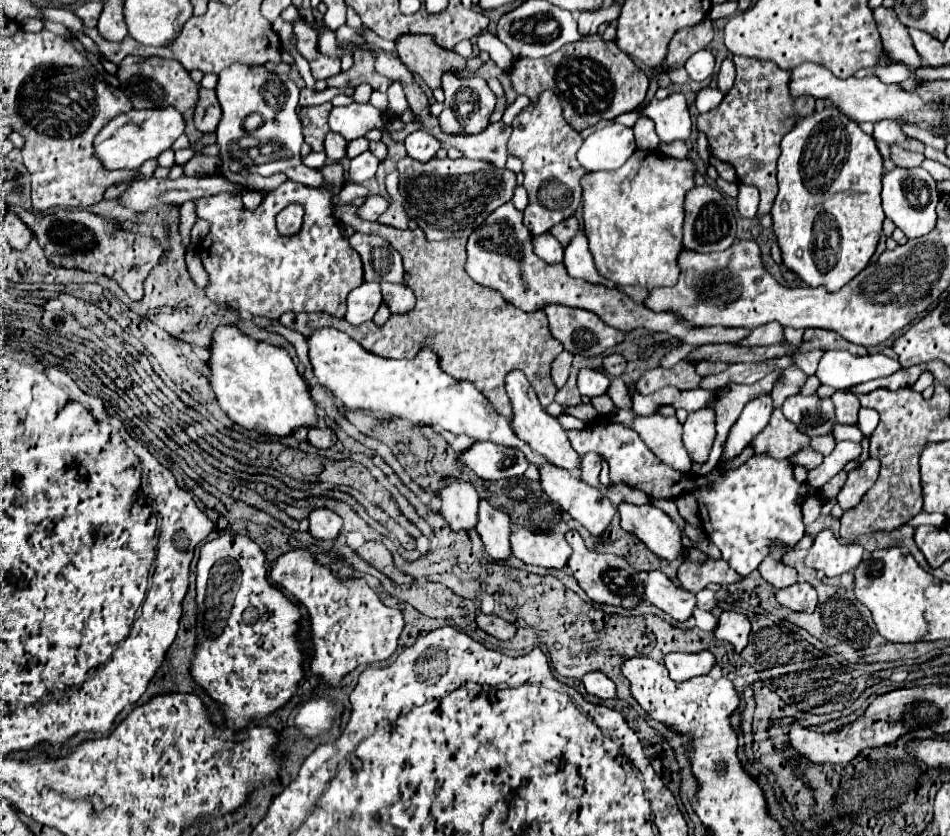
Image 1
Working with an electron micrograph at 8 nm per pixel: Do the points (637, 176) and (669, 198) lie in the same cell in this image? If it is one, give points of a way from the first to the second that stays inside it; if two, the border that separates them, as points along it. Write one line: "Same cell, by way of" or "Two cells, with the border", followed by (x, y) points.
Same cell, by way of (653, 187)

